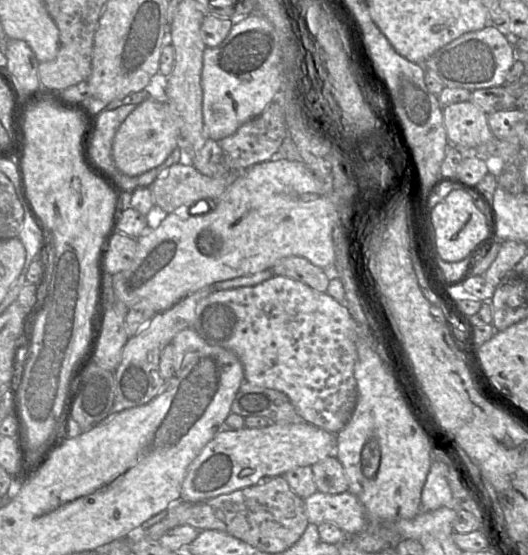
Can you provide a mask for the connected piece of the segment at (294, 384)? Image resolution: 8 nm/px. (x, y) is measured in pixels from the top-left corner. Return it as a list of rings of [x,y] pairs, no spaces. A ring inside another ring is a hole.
[[[274,275],[256,285],[212,292],[197,306],[192,328],[208,344],[220,346],[235,353],[242,363],[246,381],[260,387],[275,389],[286,394],[303,421],[333,434],[339,432],[349,421],[358,397],[357,384],[354,377],[354,366],[357,359],[355,343],[356,323],[342,302],[336,301],[327,292],[318,292],[298,280]]]

